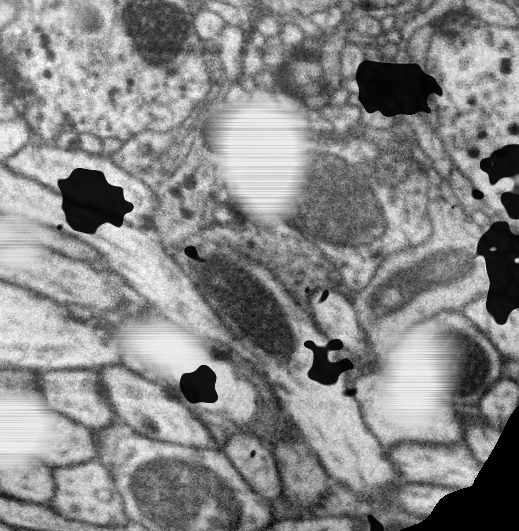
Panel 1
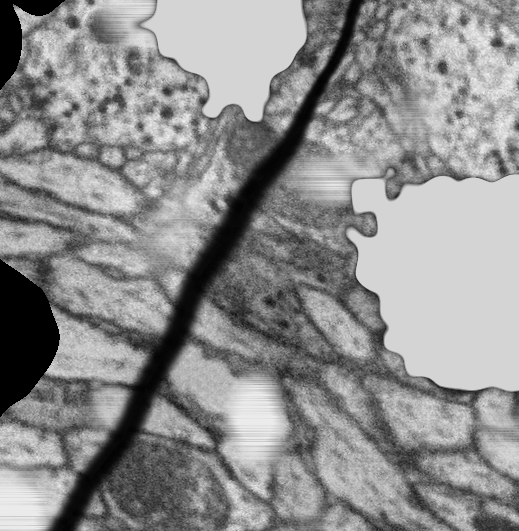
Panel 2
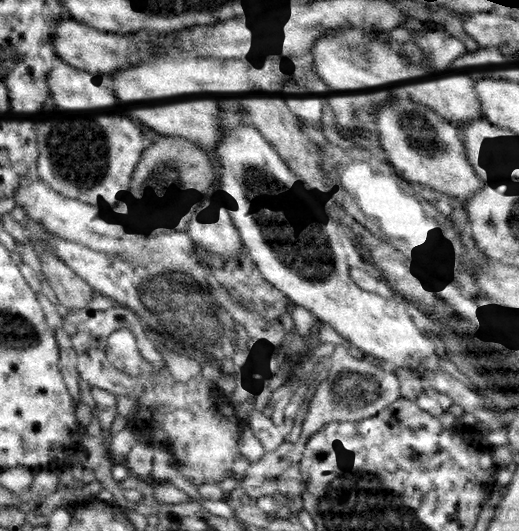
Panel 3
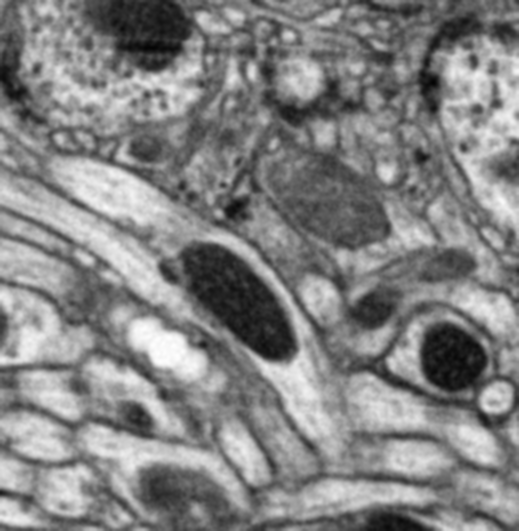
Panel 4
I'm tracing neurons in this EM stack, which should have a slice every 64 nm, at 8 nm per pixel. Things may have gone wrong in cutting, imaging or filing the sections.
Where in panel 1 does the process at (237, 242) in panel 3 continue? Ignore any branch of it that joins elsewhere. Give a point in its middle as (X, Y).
(334, 313)

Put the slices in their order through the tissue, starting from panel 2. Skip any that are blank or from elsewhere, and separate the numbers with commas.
2, 1, 4, 3

